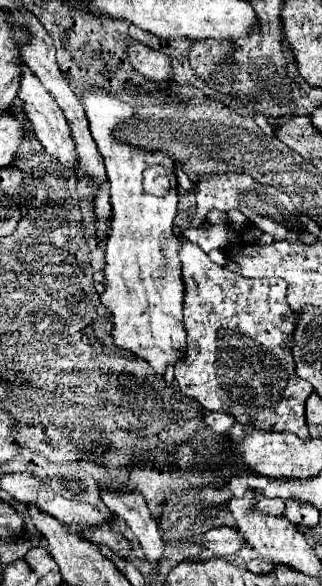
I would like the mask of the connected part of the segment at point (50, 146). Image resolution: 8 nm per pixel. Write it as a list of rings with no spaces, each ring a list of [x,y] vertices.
[[[19,59],[19,67],[21,67],[21,83],[19,83],[19,101],[21,101],[21,109],[25,113],[25,117],[29,119],[37,139],[41,141],[41,145],[45,147],[45,151],[49,155],[53,155],[55,159],[59,159],[61,165],[65,167],[71,167],[77,171],[77,153],[75,153],[75,145],[73,145],[73,139],[71,139],[71,131],[69,131],[69,125],[61,113],[61,109],[57,107],[55,99],[45,91],[45,87],[37,81],[37,77],[31,73],[31,69]]]

